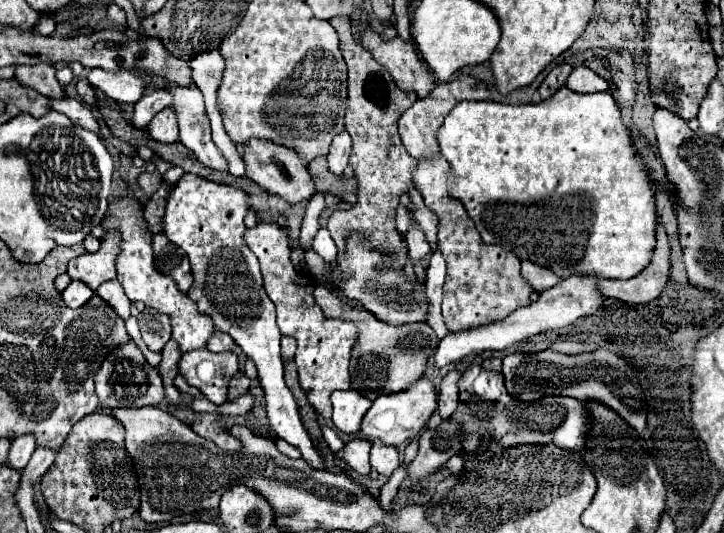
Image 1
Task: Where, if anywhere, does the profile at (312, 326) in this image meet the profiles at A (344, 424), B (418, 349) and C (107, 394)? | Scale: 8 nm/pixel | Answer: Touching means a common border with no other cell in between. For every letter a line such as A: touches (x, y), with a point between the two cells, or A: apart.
A: touches (331, 400)
B: touches (342, 320)
C: apart

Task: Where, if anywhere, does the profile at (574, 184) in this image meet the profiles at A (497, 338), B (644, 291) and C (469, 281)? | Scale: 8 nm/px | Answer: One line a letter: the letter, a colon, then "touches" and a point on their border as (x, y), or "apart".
A: touches (580, 275)
B: touches (645, 266)
C: touches (469, 214)

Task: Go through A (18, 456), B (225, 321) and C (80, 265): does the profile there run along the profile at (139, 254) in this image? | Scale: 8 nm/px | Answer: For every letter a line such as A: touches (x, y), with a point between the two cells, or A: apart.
A: apart
B: touches (201, 311)
C: touches (118, 251)

